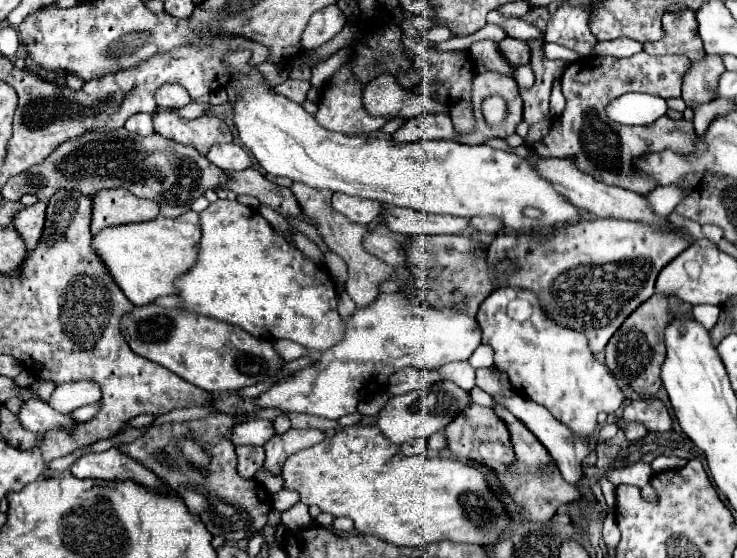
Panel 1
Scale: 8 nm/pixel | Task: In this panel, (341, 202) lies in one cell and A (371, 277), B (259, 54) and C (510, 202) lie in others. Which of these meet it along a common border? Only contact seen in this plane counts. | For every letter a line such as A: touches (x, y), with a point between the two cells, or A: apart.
A: touches (343, 214)
B: apart
C: touches (360, 197)

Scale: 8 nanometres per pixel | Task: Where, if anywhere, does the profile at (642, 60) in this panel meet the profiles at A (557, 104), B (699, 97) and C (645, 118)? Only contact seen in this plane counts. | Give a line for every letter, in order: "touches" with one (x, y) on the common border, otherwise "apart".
A: touches (564, 99)
B: touches (683, 78)
C: touches (633, 92)

